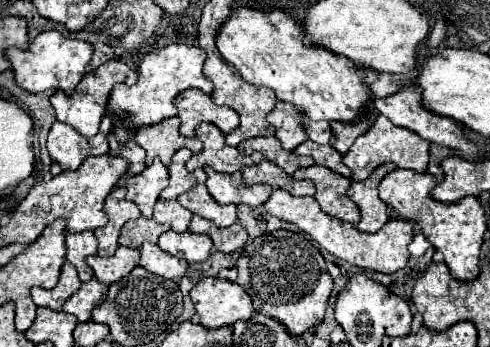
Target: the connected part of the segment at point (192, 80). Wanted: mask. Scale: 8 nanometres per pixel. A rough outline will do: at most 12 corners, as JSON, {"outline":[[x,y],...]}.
{"outline":[[170,44],[146,54],[134,86],[108,100],[114,132],[124,114],[140,128],[174,116],[188,88],[212,94],[200,46]]}

